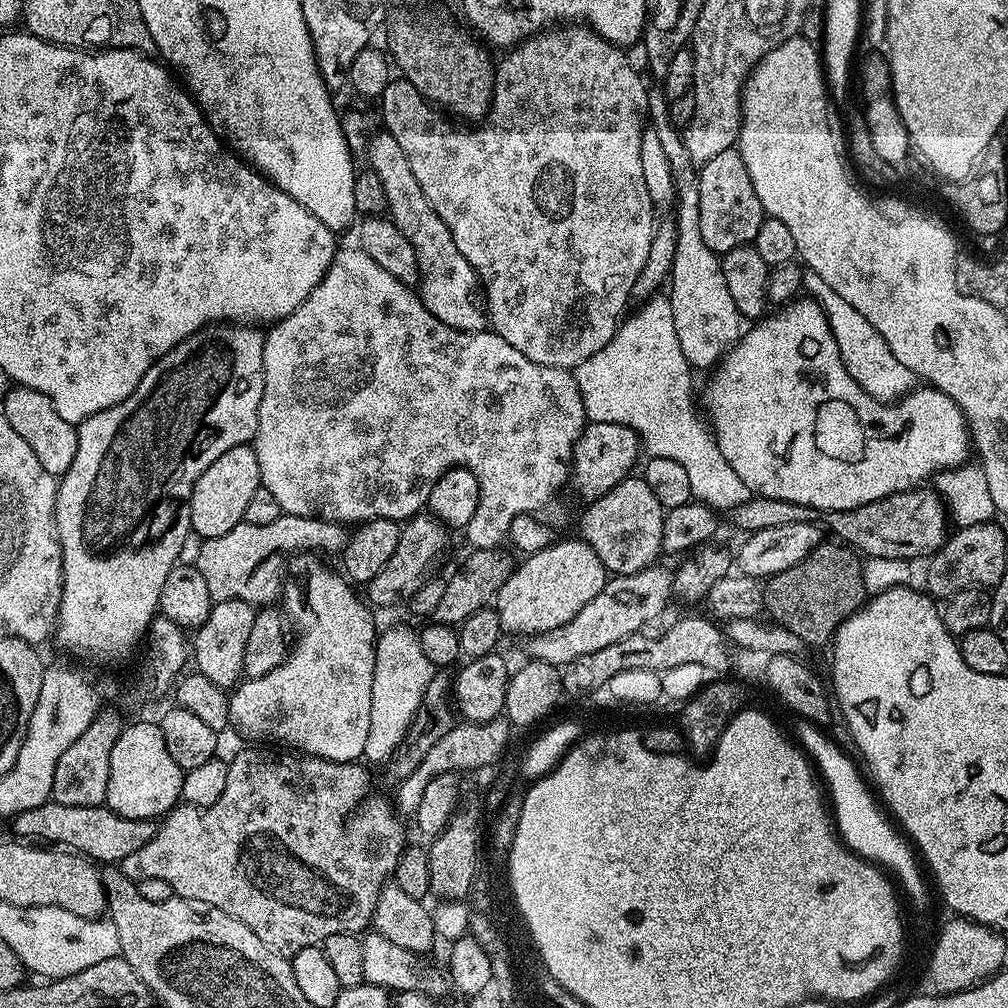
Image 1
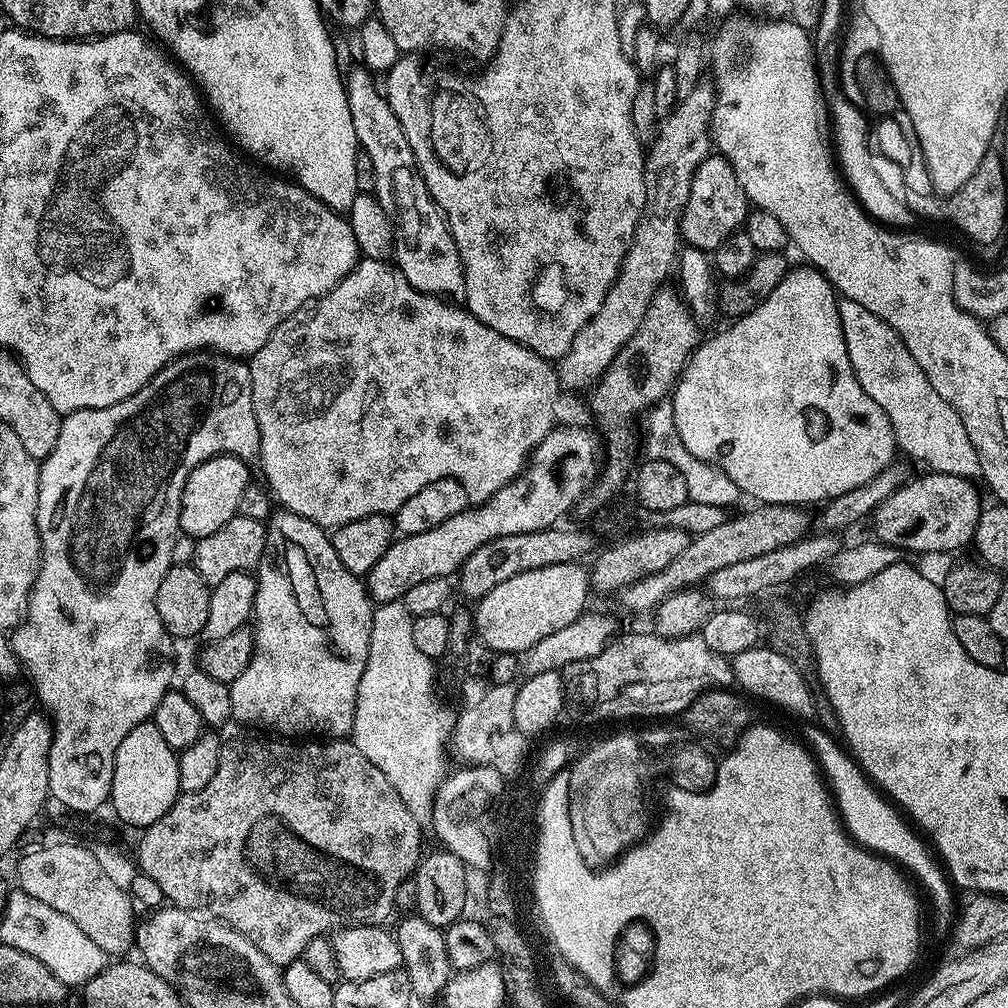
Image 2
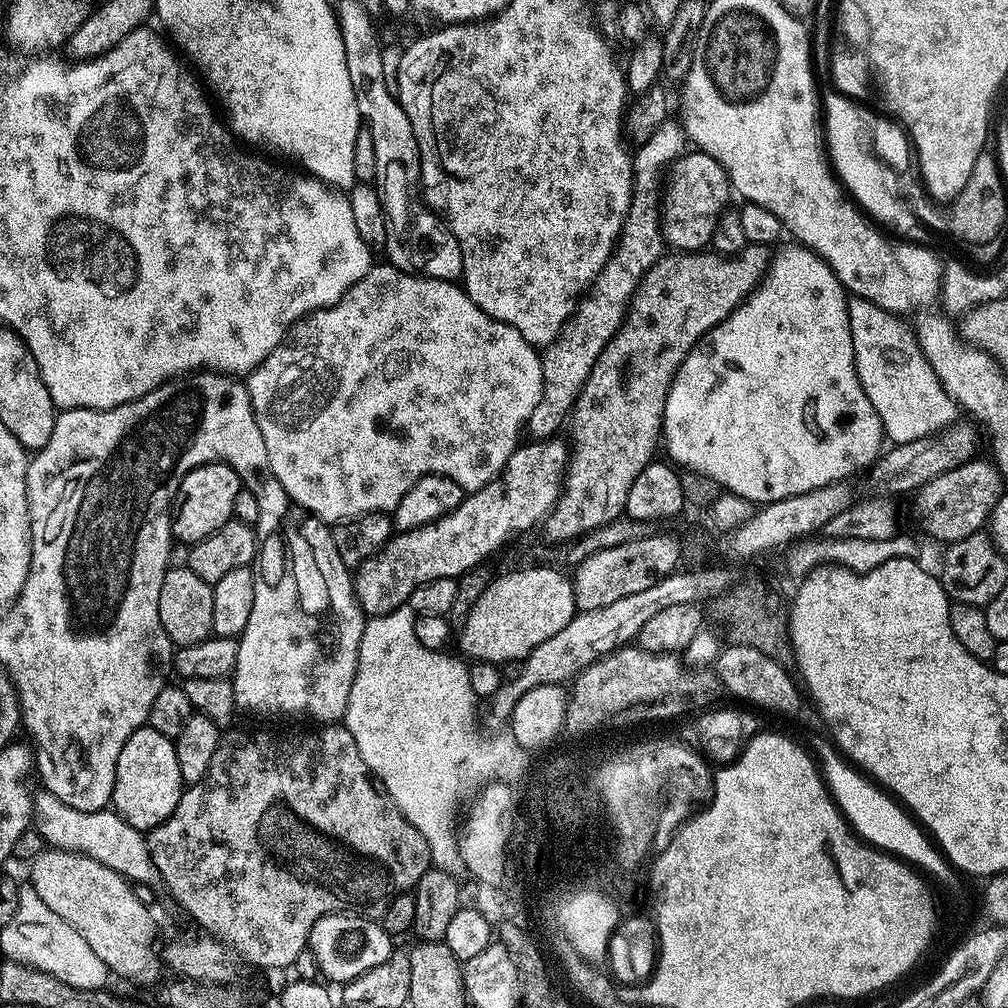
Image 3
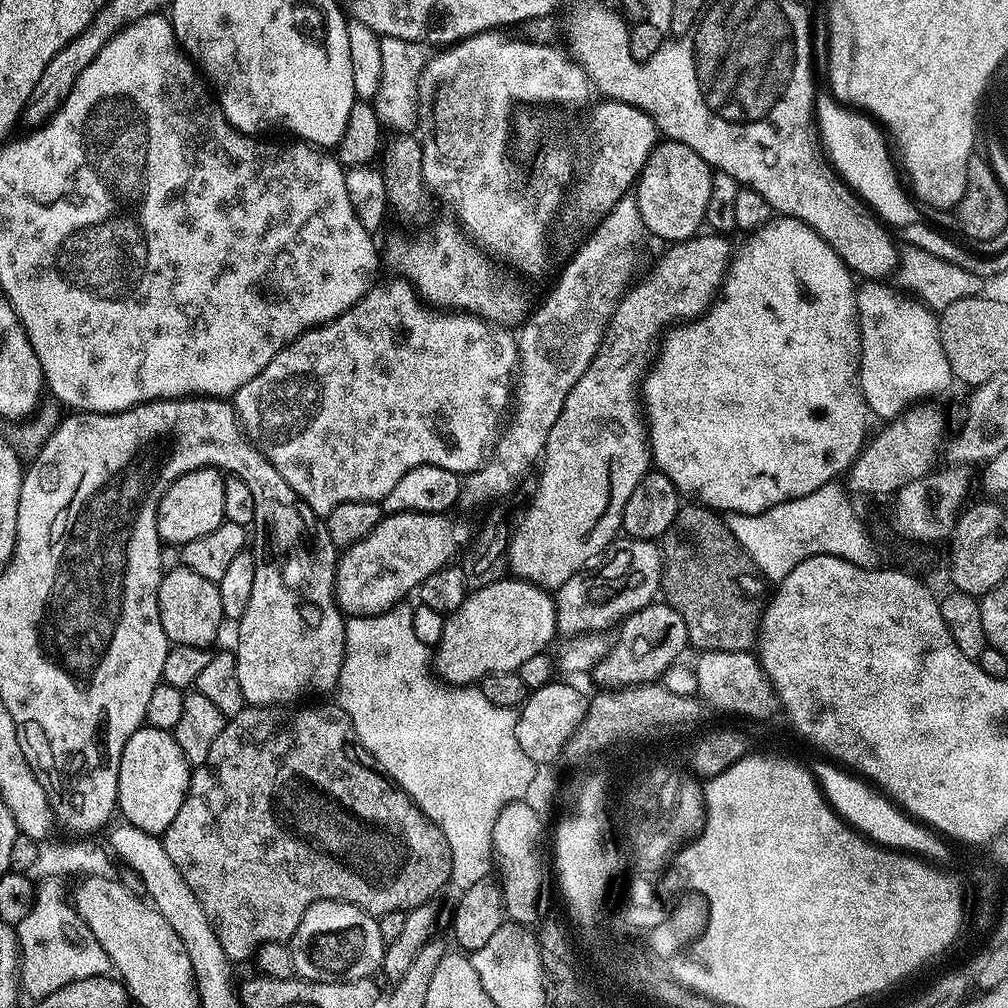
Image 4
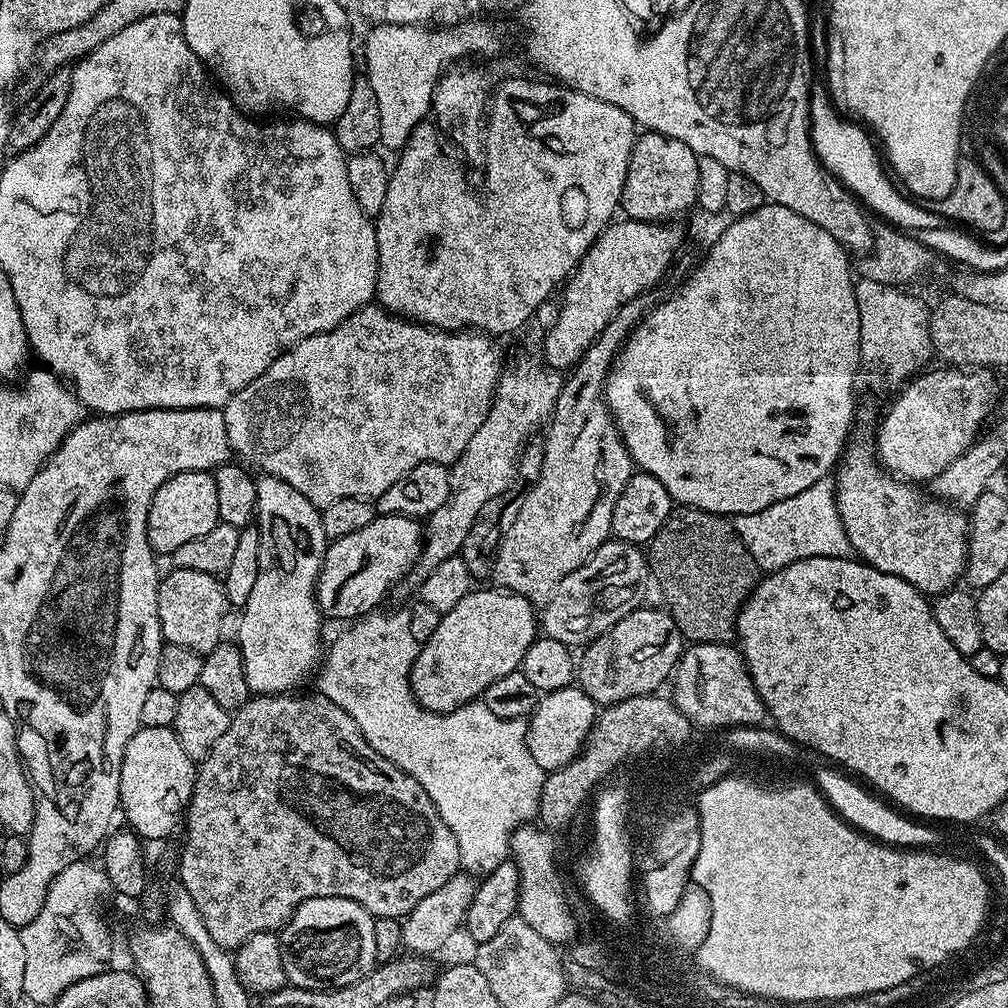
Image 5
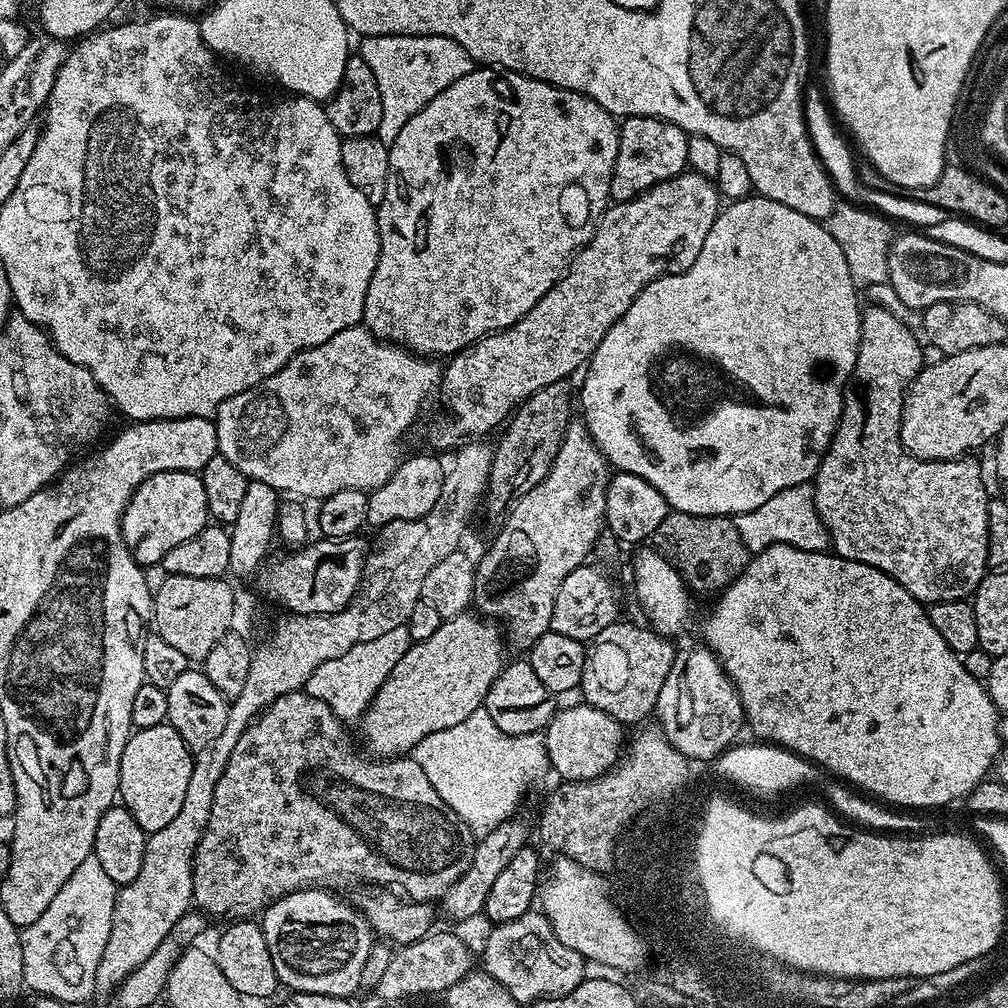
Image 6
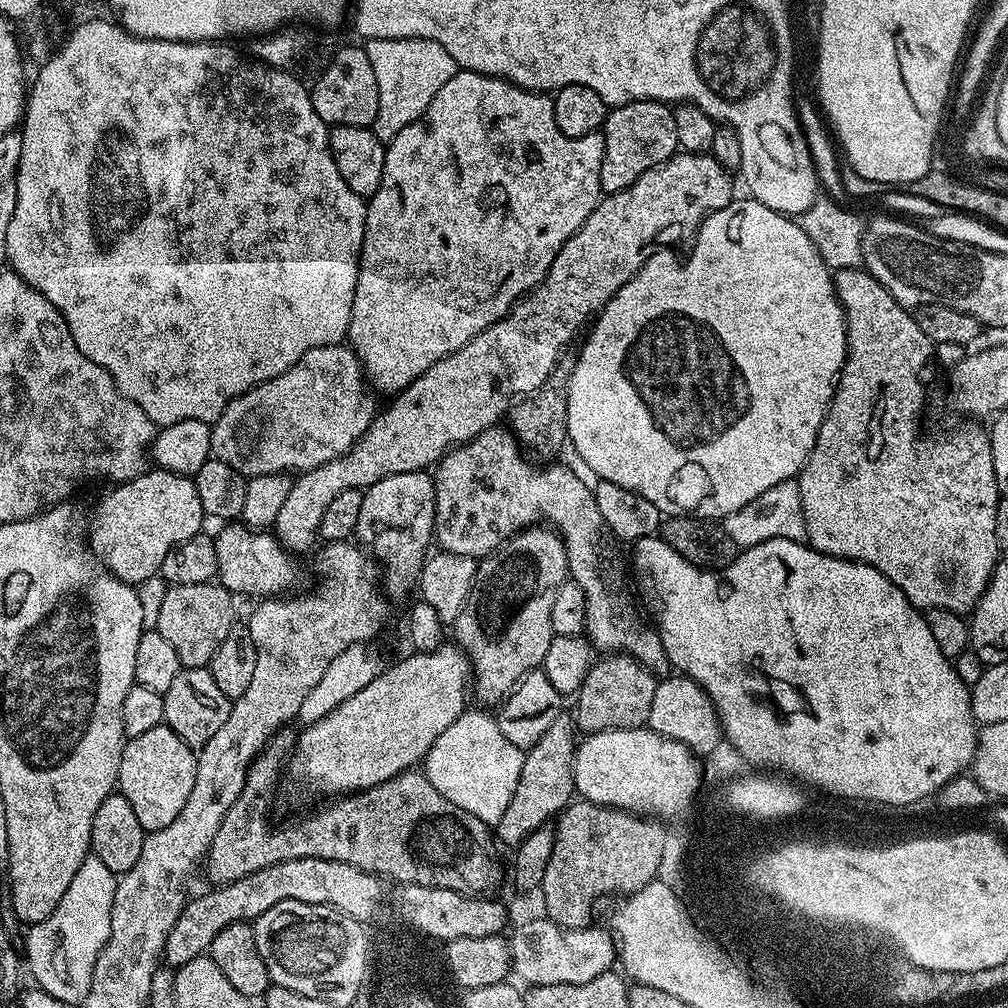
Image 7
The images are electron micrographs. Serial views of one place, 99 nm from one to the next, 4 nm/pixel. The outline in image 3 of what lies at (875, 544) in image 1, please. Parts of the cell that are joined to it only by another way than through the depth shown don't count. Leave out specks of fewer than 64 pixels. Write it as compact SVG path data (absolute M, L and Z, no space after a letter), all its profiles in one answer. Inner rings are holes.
M973 458L954 470L946 470L919 489L920 516L929 534L936 540L944 540L945 545L981 531L989 523L994 506L1005 495L1006 480L999 468L991 459L980 459Z

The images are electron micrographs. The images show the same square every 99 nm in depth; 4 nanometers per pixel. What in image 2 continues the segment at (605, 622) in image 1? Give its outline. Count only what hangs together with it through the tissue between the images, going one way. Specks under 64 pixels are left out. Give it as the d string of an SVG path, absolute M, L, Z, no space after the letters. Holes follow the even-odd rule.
M760 504L753 512L746 512L742 516L733 515L731 519L722 522L722 526L714 526L714 530L707 534L691 537L686 550L682 550L682 554L678 554L670 566L621 588L618 593L621 606L628 612L651 613L667 596L707 581L709 576L724 566L794 543L809 531L808 516L804 512L807 511L803 507L794 504Z

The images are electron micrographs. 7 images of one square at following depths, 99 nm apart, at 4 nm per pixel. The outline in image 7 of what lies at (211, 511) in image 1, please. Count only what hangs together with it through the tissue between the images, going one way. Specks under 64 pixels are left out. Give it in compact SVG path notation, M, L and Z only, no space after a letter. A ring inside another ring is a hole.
M146 470L141 476L117 483L113 488L116 489L106 493L100 505L93 510L92 525L86 528L86 540L91 551L96 553L107 568L111 568L118 579L137 586L159 573L162 558L166 558L174 546L186 542L186 538L201 535L203 528L200 527L206 523L206 517L198 498L195 479L190 476L163 470Z

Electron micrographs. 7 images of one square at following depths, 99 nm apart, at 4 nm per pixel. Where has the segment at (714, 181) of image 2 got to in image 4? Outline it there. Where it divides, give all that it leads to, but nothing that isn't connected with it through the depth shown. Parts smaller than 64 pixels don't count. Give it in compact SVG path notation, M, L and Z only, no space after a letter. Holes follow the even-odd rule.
M661 139L646 158L634 185L634 195L642 222L663 242L688 240L701 231L706 214L706 202L710 202L710 186L713 169L690 146L677 140Z

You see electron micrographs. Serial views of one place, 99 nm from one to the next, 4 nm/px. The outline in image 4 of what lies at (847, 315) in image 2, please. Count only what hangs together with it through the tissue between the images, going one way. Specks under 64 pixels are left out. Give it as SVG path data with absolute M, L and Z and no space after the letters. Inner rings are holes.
M864 282L861 285L861 288L859 285L855 289L860 323L860 389L868 403L869 413L873 417L881 416L881 421L891 422L903 416L913 406L924 402L920 400L942 395L954 384L954 377L950 362L946 362L946 350L942 350L942 334L937 313L911 295L895 287L887 288L887 283Z

